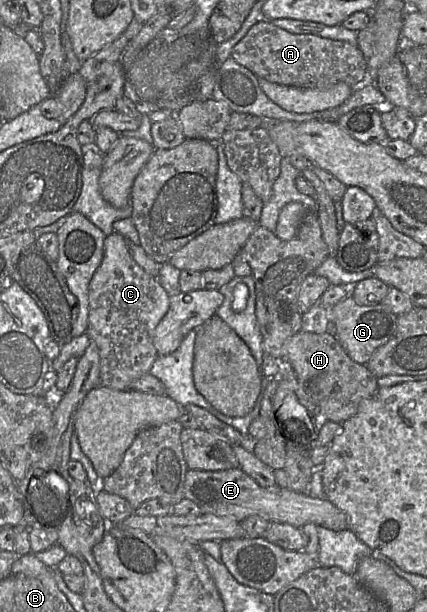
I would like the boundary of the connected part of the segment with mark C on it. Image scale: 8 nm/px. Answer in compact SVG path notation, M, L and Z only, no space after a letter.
M117 232L105 237L104 255L88 286L88 324L86 335L94 342L100 355L100 386L129 390L132 382L149 373L158 357L153 343L154 332L169 309L170 295L157 278L147 274L131 257L126 239Z

